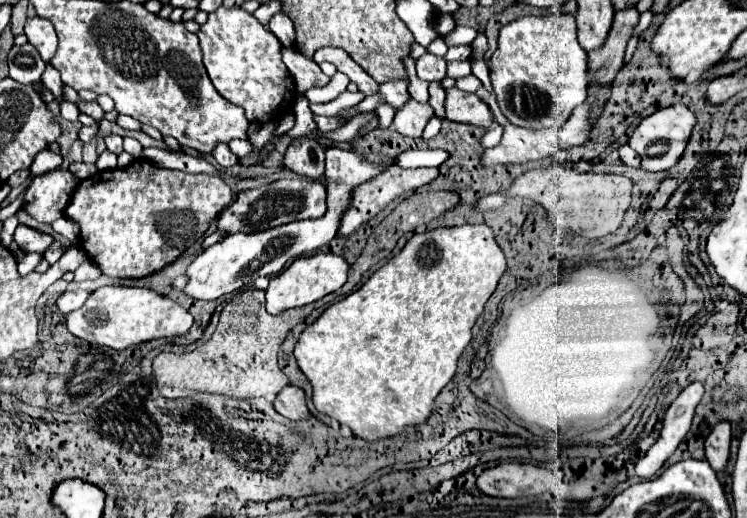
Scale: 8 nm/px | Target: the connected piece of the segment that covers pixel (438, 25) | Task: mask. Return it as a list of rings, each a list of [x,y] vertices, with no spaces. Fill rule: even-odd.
[[[441,14],[439,18],[437,18],[437,22],[435,22],[435,30],[443,36],[443,34],[449,34],[451,30],[455,28],[455,20],[453,20],[453,16],[449,16],[449,14]]]

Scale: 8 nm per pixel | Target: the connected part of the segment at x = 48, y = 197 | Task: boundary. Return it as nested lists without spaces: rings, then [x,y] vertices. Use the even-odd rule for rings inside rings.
[[[53,170],[33,178],[25,196],[23,210],[37,222],[51,224],[63,216],[67,202],[79,180],[69,170]]]

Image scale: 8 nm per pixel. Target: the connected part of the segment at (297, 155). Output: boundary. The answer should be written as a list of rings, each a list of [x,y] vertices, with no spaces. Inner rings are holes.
[[[295,138],[285,152],[285,168],[299,176],[319,178],[325,168],[325,148],[309,138]]]

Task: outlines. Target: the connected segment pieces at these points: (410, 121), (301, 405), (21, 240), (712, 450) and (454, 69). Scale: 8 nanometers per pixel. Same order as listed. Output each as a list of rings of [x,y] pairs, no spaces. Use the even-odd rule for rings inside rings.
[[[411,98],[403,108],[399,108],[395,112],[393,128],[403,136],[411,136],[411,138],[417,136],[419,138],[423,128],[427,126],[429,118],[433,118],[433,108],[429,104],[421,104]]]
[[[285,386],[277,394],[273,406],[281,416],[285,416],[289,420],[305,420],[311,416],[305,406],[305,394],[297,386]]]
[[[17,226],[17,230],[15,230],[15,242],[17,242],[17,246],[23,252],[39,252],[39,254],[43,254],[53,244],[53,238],[47,236],[47,234],[43,234],[43,232],[37,232],[33,228]]]
[[[721,420],[705,438],[705,458],[713,470],[723,470],[727,466],[729,444],[731,444],[731,424],[727,420]]]
[[[463,60],[463,62],[447,62],[447,76],[451,78],[463,78],[471,74],[471,60]]]

